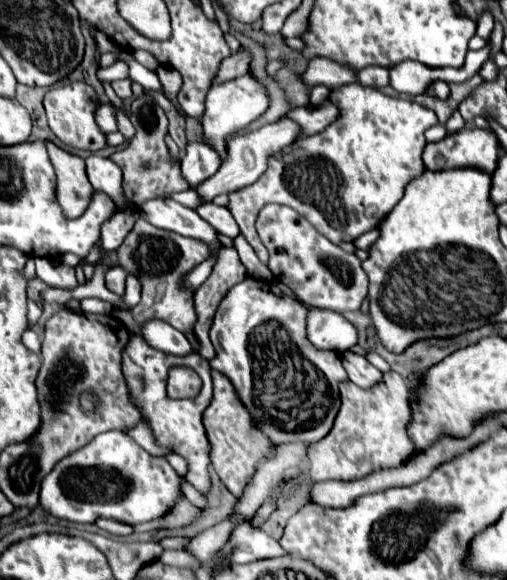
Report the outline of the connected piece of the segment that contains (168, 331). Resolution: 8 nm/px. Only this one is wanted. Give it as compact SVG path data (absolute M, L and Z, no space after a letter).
M147 320L141 326L141 336L145 338L145 342L151 348L161 350L161 352L167 352L167 354L185 356L185 354L193 352L191 344L183 336L183 332L175 330L171 324L167 324L163 320Z

